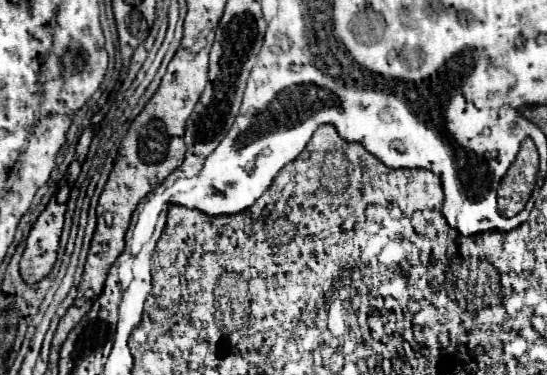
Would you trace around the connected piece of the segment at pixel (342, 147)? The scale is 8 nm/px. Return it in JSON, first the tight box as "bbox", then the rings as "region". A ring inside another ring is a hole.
{"bbox":[306,125,350,159],"region":[[[320,125],[306,147],[310,147],[310,151],[306,151],[308,155],[326,155],[326,159],[330,159],[332,151],[346,151],[350,141],[344,141],[334,125]]]}

